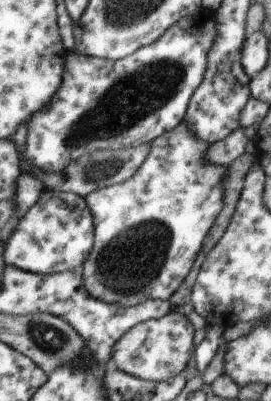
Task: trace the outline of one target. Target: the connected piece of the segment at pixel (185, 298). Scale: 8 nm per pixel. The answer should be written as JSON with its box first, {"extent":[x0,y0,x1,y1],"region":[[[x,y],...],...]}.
{"extent":[168,250,209,330],"region":[[[203,250],[197,255],[196,261],[193,263],[192,269],[181,283],[181,286],[172,294],[168,301],[170,302],[170,311],[181,313],[189,319],[192,326],[199,330],[209,326],[208,322],[200,315],[197,314],[195,307],[192,303],[192,290],[195,284],[197,275],[199,274],[201,265],[205,260],[206,254]]]}

